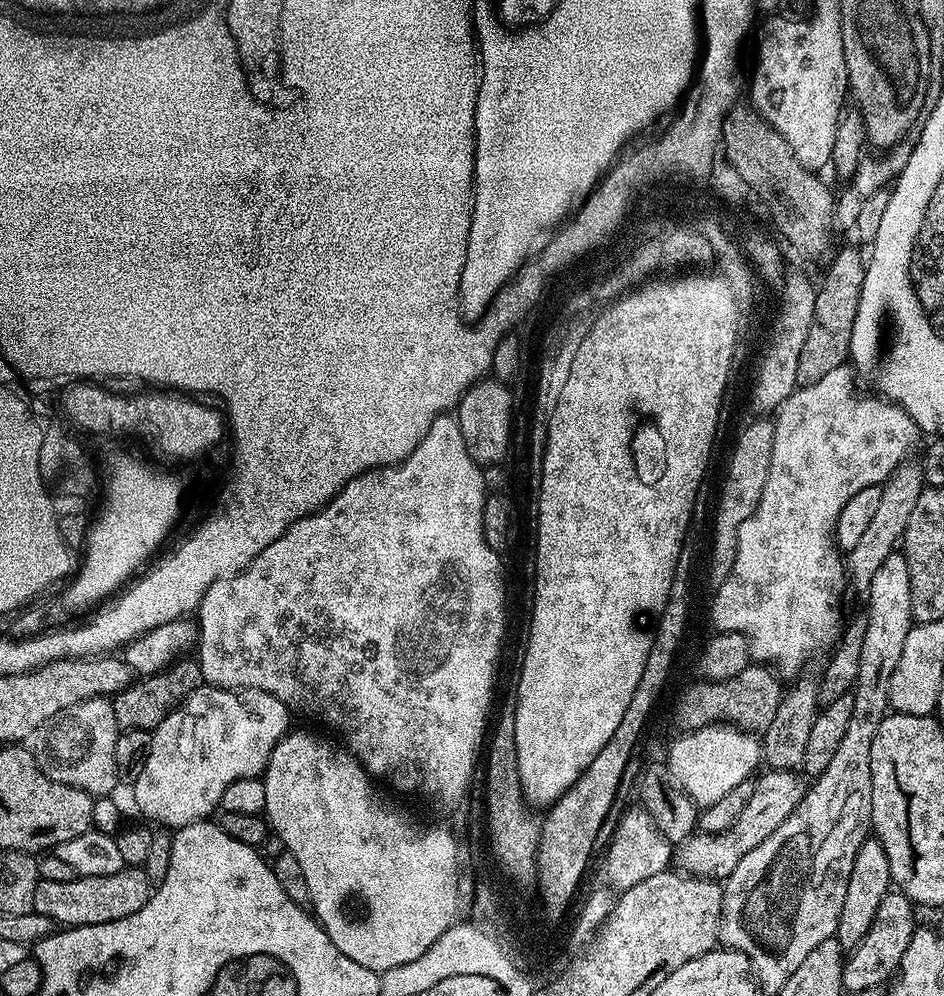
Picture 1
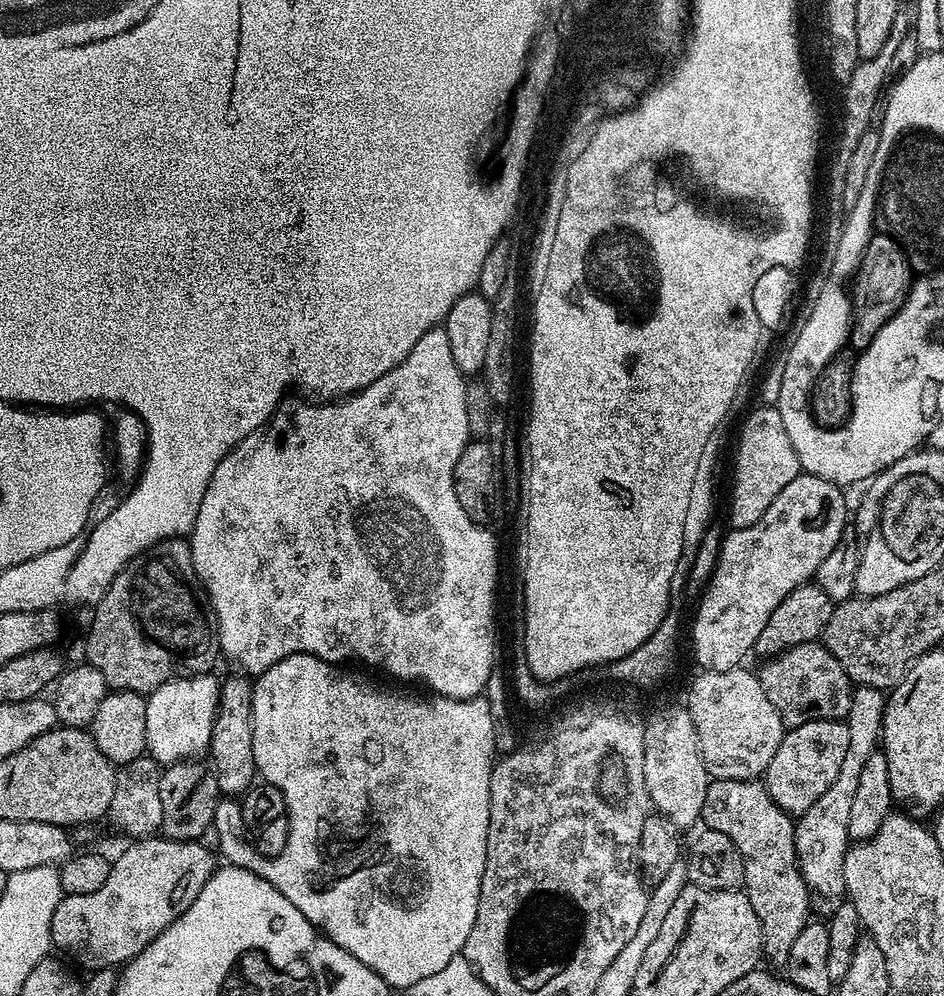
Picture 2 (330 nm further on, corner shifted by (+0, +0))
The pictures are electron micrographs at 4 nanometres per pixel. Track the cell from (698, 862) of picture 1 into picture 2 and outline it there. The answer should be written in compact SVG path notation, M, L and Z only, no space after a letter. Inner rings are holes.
M815 720L787 729L762 777L765 790L770 798L774 798L774 802L778 802L782 811L798 818L810 810L810 806L814 806L814 802L818 802L826 790L830 790L834 778L838 778L838 770L842 770L846 746L850 746L850 730L844 720Z

